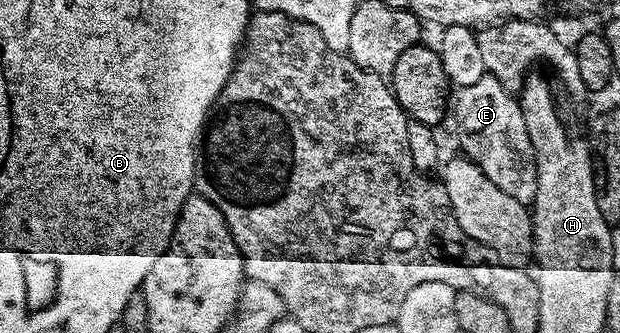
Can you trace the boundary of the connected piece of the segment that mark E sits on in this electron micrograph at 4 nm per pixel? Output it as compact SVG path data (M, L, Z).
M489 76L476 80L476 84L461 87L457 94L458 107L454 114L458 117L458 134L462 137L461 153L477 164L496 188L503 189L516 200L533 203L538 183L536 154L519 99L505 90L500 80Z

